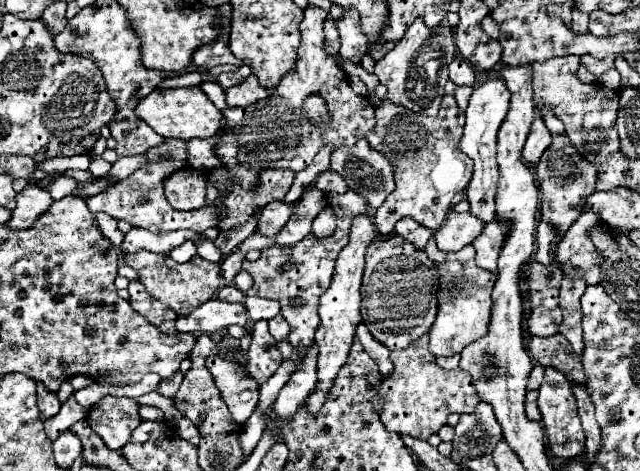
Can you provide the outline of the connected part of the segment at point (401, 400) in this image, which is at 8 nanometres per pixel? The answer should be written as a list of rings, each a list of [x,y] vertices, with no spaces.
[[[429,334],[421,336],[417,342],[403,350],[393,350],[389,354],[393,362],[393,372],[381,378],[377,394],[371,404],[381,416],[381,422],[387,430],[397,434],[409,434],[413,438],[427,440],[431,434],[439,432],[439,428],[447,422],[447,416],[457,412],[473,412],[481,402],[473,384],[469,382],[469,374],[459,367],[452,372],[445,372],[435,364],[435,356],[429,352]]]

